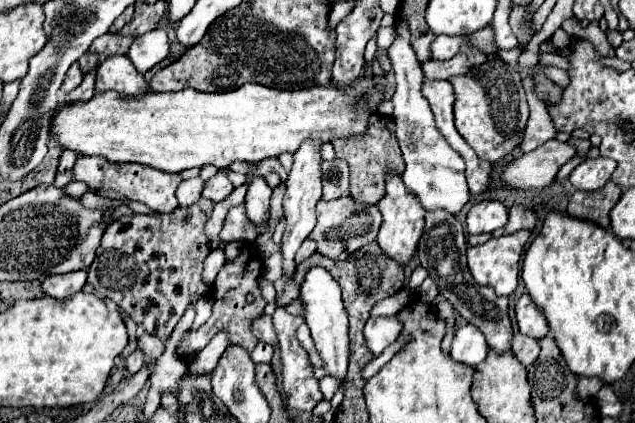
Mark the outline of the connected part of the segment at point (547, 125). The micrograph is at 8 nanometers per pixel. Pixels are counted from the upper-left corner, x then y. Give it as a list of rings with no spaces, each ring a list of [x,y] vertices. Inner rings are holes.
[[[531,75],[523,77],[523,89],[525,89],[525,95],[527,95],[529,109],[531,109],[531,117],[529,117],[529,123],[527,123],[527,129],[525,129],[525,139],[520,144],[520,148],[525,153],[547,143],[549,139],[553,139],[557,135],[543,101],[537,97],[537,89],[531,87],[531,85],[533,85]]]

